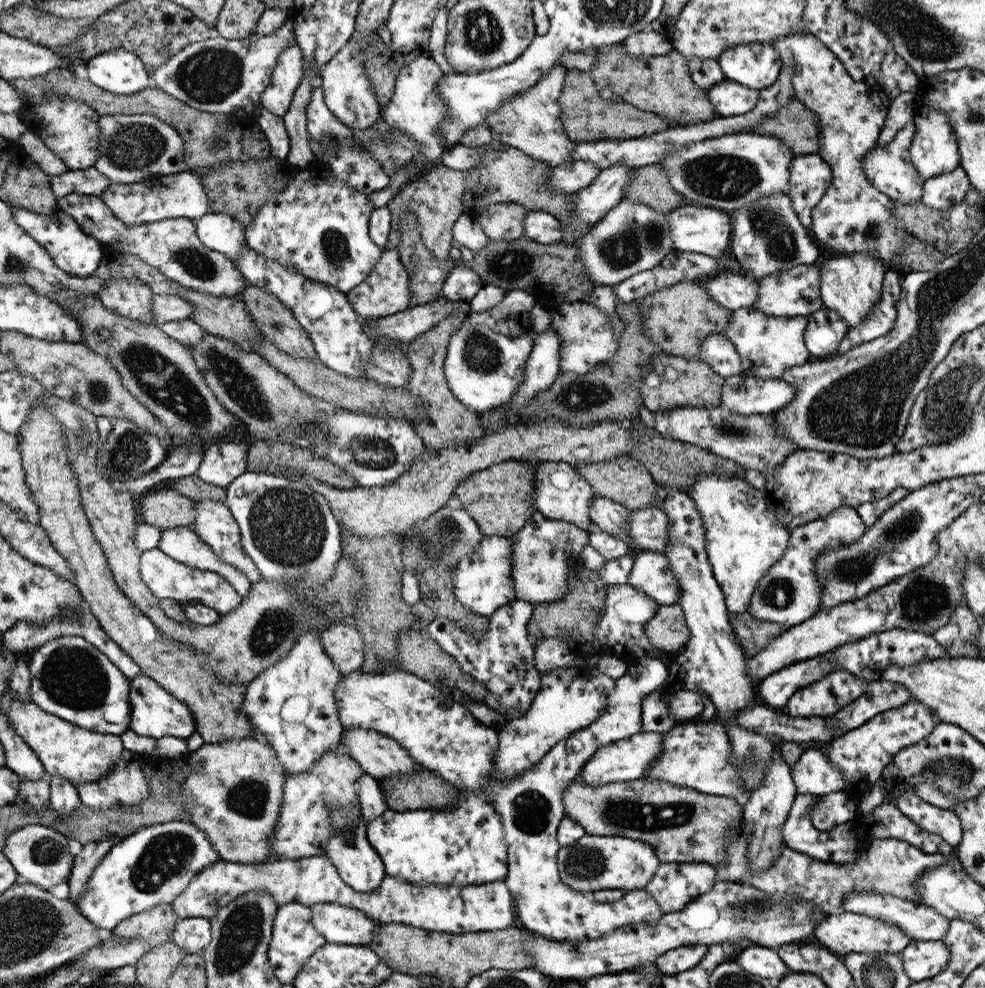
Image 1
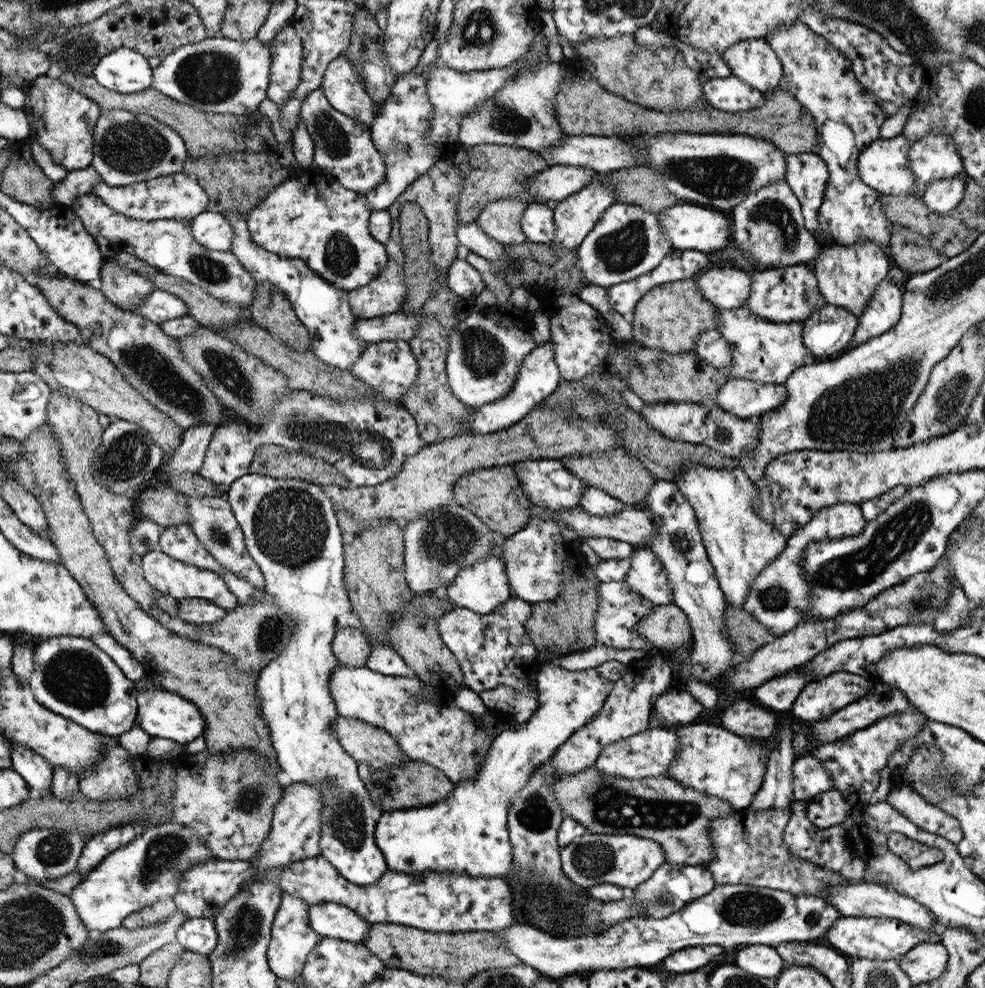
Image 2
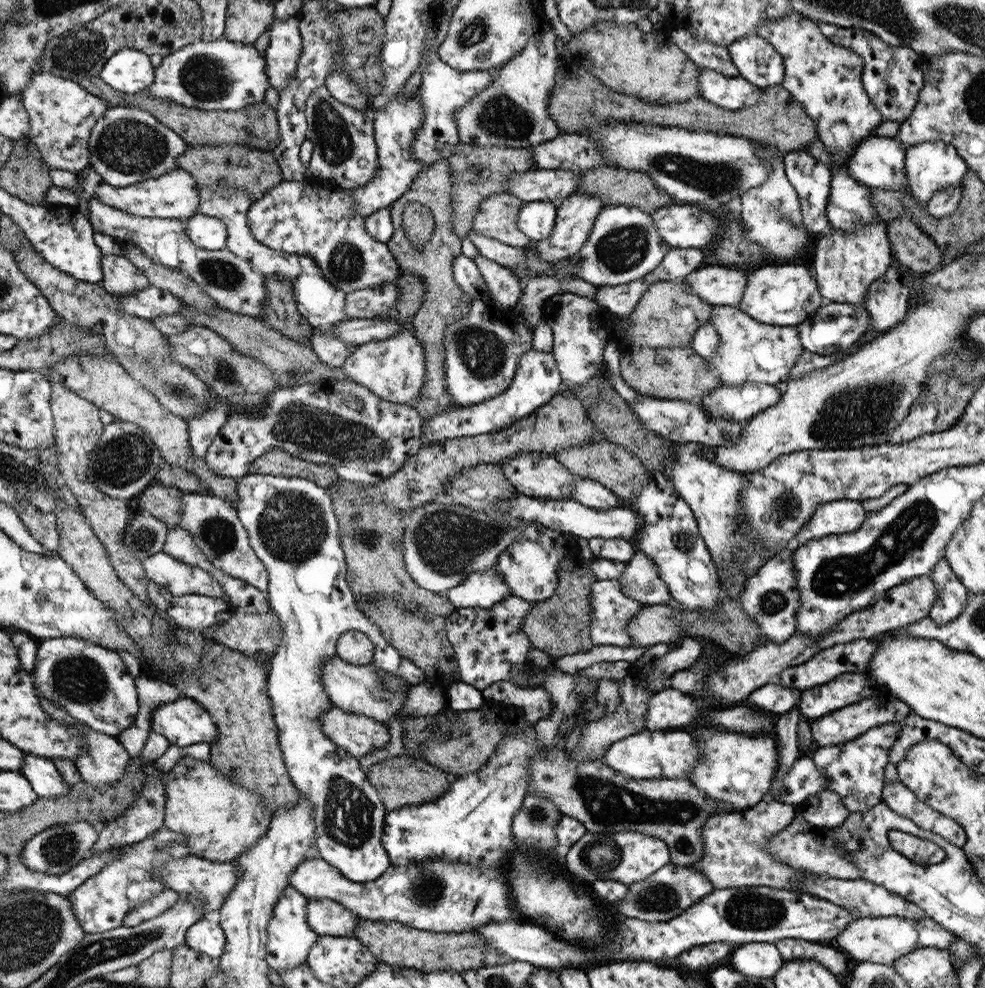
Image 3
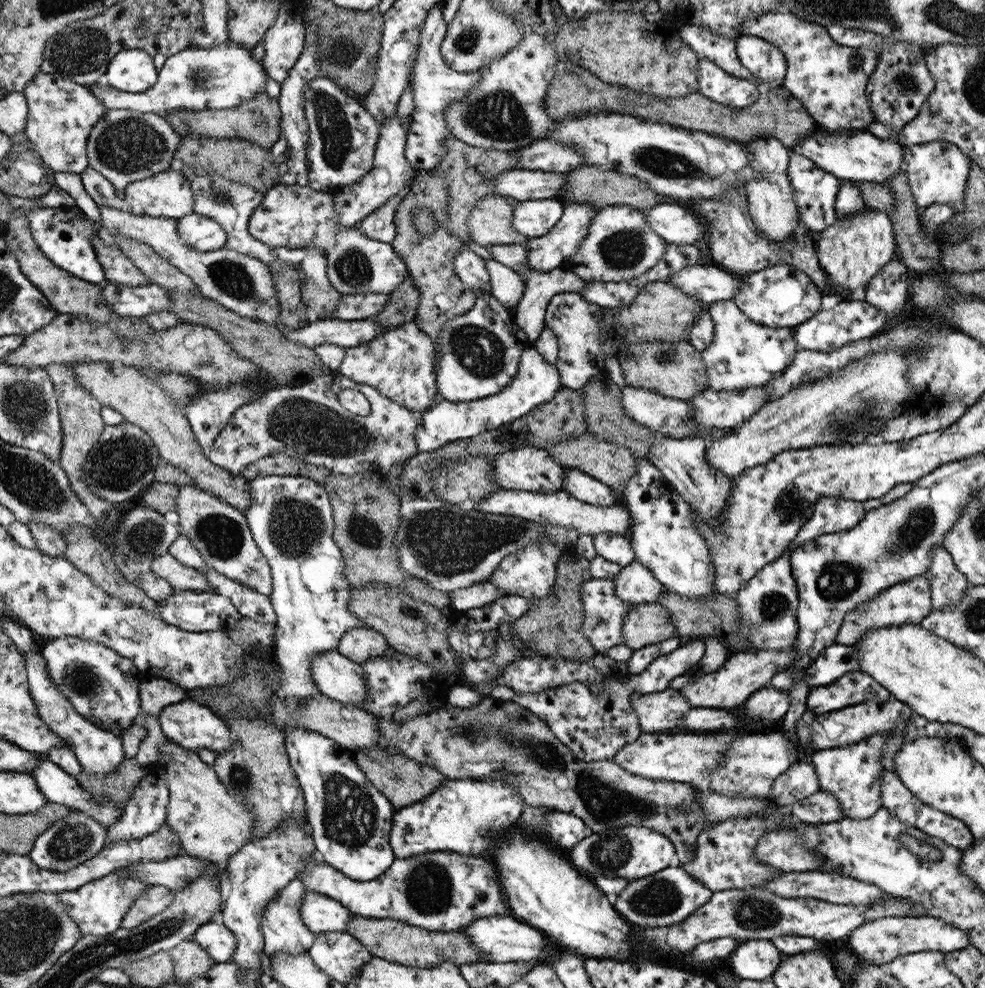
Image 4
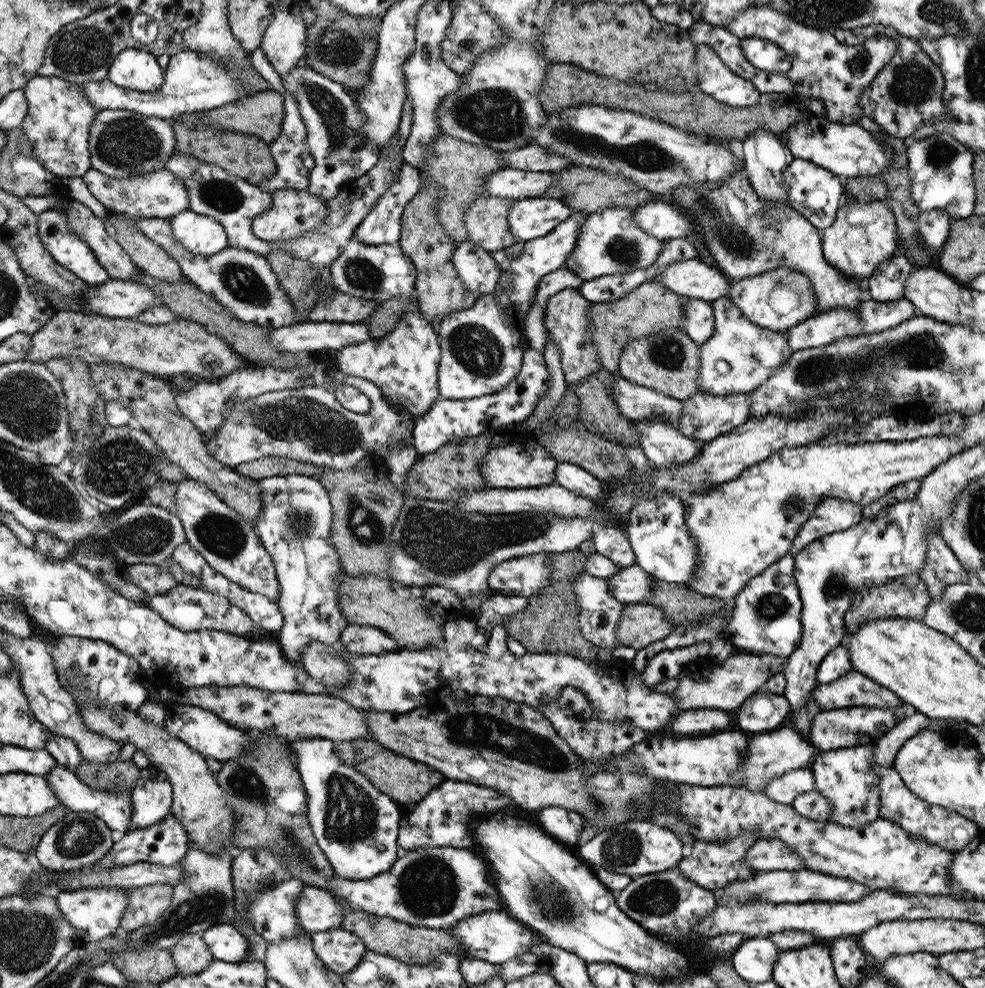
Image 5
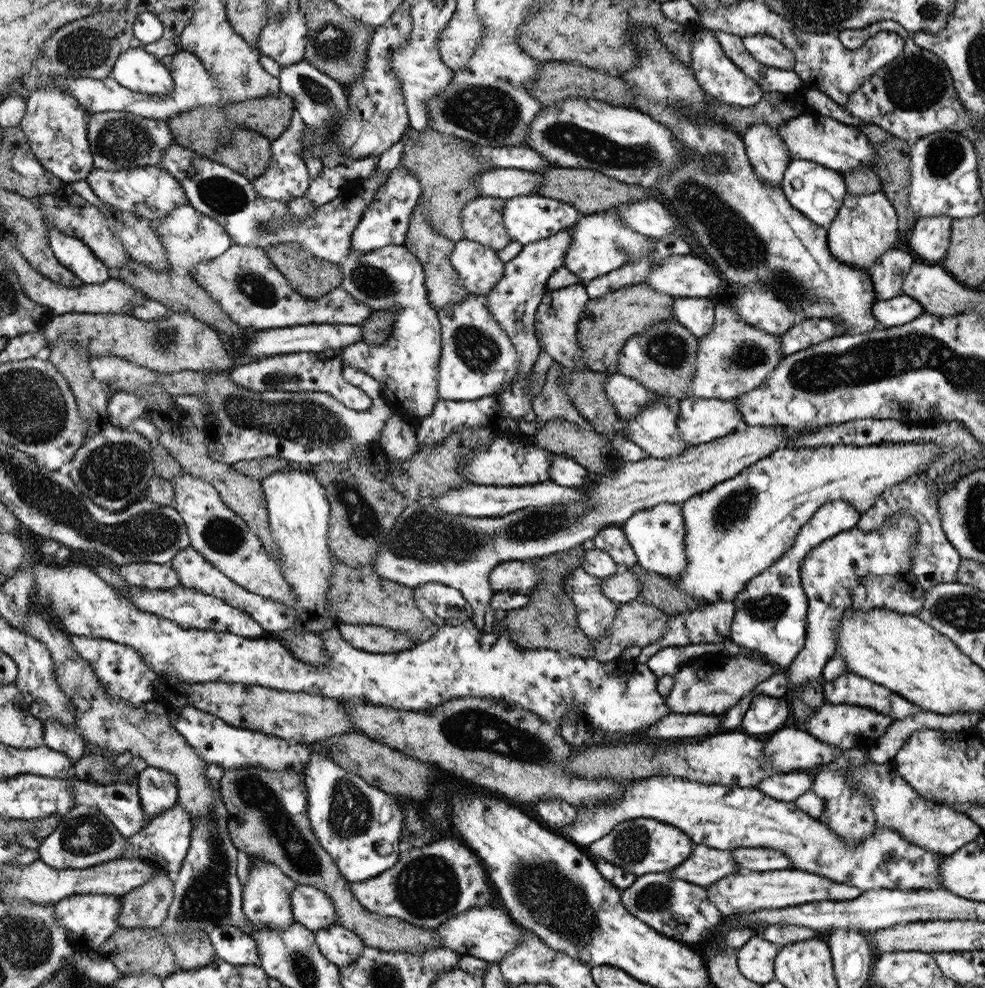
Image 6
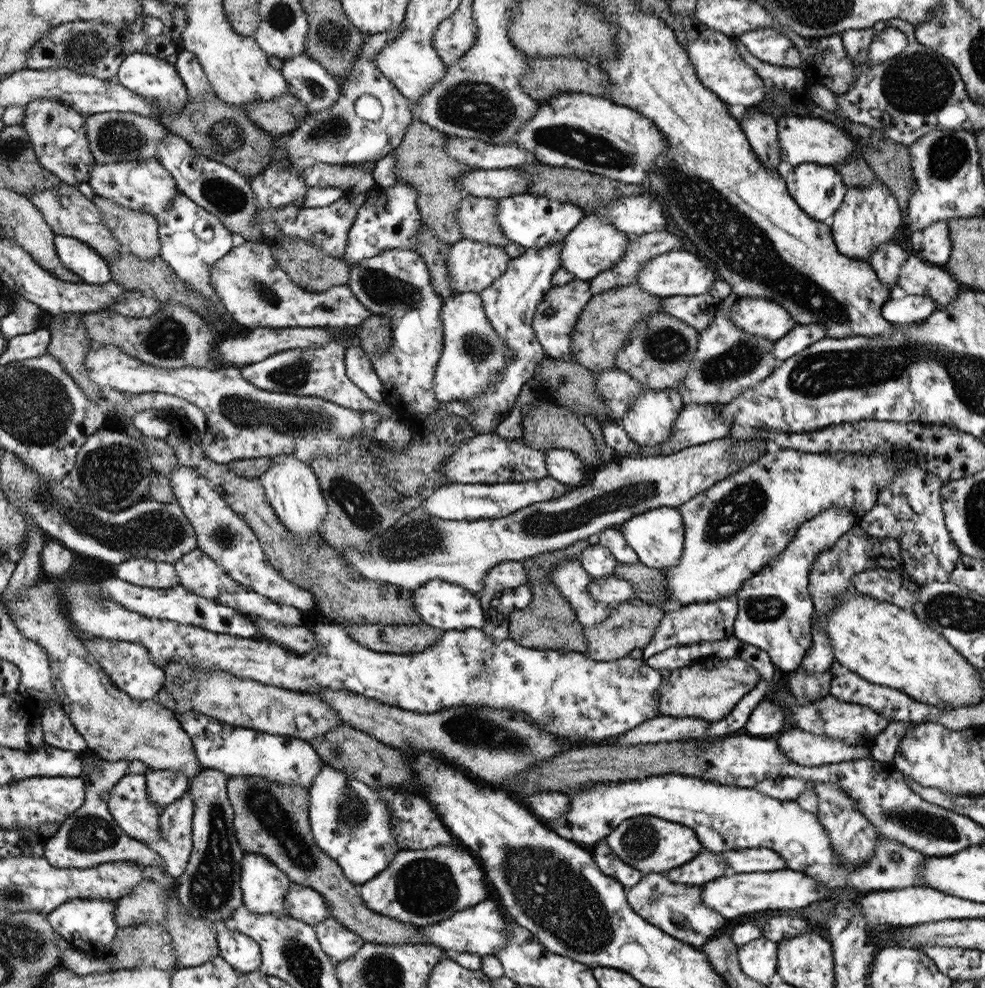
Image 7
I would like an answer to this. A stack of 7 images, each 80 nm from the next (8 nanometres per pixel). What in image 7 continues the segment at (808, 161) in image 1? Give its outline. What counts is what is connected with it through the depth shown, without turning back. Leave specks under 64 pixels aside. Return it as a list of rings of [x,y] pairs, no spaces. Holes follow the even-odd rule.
[[[804,162],[804,164],[794,166],[783,179],[786,183],[786,188],[788,188],[788,194],[792,196],[796,204],[810,218],[831,226],[834,213],[842,204],[848,189],[836,168],[821,166],[812,162]]]

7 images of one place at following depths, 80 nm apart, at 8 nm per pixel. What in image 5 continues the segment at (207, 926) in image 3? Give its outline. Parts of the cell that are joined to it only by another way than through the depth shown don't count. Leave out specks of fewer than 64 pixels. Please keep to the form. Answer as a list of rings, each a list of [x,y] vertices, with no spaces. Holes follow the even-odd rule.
[[[219,924],[202,932],[203,939],[211,949],[214,960],[241,963],[250,960],[253,950],[248,952],[250,942],[231,924]]]

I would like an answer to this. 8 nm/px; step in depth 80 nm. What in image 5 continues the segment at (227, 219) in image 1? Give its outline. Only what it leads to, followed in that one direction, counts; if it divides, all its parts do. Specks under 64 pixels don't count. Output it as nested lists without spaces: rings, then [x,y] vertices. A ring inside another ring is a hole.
[[[189,208],[169,220],[173,226],[175,239],[192,254],[210,256],[229,246],[224,227],[215,218],[196,214]]]

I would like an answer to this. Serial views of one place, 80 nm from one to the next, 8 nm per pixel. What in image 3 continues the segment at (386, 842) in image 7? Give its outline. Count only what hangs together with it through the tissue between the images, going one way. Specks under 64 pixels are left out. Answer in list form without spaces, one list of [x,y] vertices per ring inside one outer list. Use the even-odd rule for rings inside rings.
[[[250,472],[246,477],[237,479],[237,495],[238,502],[236,502],[234,508],[239,514],[240,521],[244,524],[244,527],[247,528],[252,548],[254,548],[256,555],[263,560],[264,567],[267,568],[268,576],[270,576],[270,584],[267,588],[269,606],[275,610],[275,613],[283,622],[284,633],[282,643],[280,643],[279,649],[276,650],[276,654],[267,662],[268,670],[270,671],[270,673],[267,674],[267,693],[271,698],[271,707],[275,717],[275,723],[279,729],[279,749],[283,751],[283,758],[286,760],[287,771],[288,774],[291,775],[292,783],[294,783],[295,786],[299,788],[299,791],[304,793],[307,796],[307,799],[313,804],[317,830],[317,846],[319,847],[318,858],[325,860],[328,864],[337,868],[352,882],[365,883],[375,881],[379,876],[386,873],[387,869],[392,865],[390,856],[387,854],[387,849],[382,843],[383,828],[384,825],[387,824],[389,812],[386,809],[386,806],[383,805],[382,795],[376,791],[376,788],[372,787],[370,780],[367,778],[367,774],[360,769],[359,759],[349,755],[348,751],[344,750],[344,747],[338,746],[335,741],[328,737],[324,732],[324,726],[321,725],[321,714],[325,712],[327,706],[331,706],[332,702],[321,682],[321,668],[327,664],[329,658],[335,657],[339,638],[344,634],[343,632],[346,632],[347,630],[358,630],[368,635],[368,639],[372,639],[372,643],[376,644],[376,654],[374,662],[371,663],[372,666],[381,668],[381,670],[389,672],[390,674],[398,674],[412,685],[419,685],[426,680],[426,676],[424,671],[420,670],[411,660],[400,655],[400,652],[396,651],[391,644],[383,638],[382,632],[376,622],[372,622],[372,620],[357,607],[354,592],[351,590],[350,581],[347,579],[347,562],[342,543],[340,542],[338,516],[335,515],[334,504],[331,503],[331,495],[325,486],[312,482],[306,478],[252,474]]]

